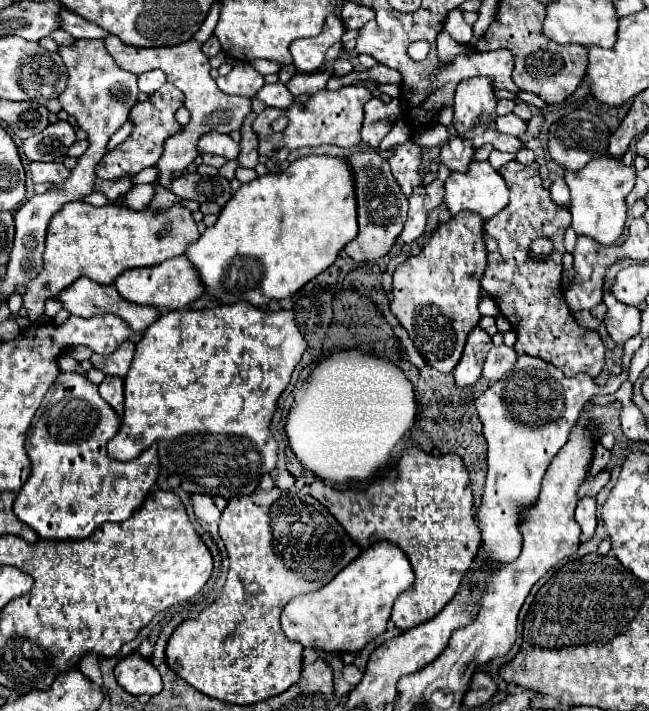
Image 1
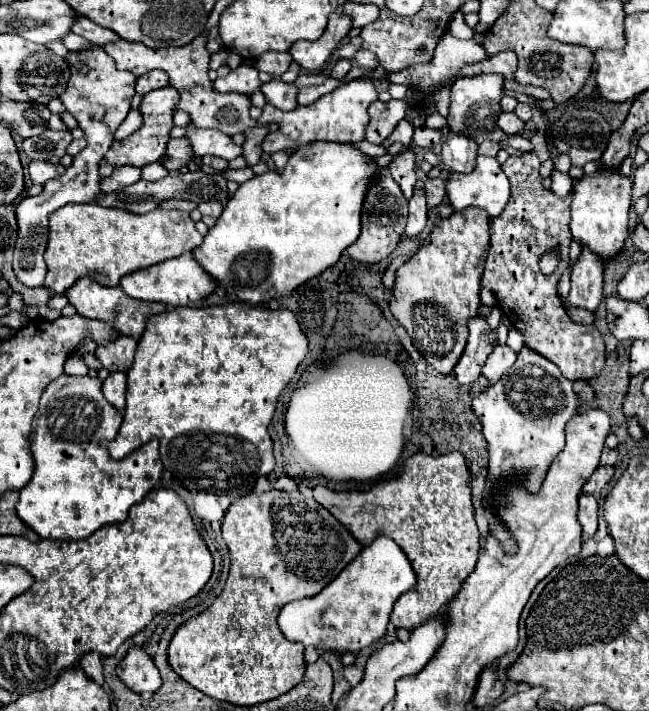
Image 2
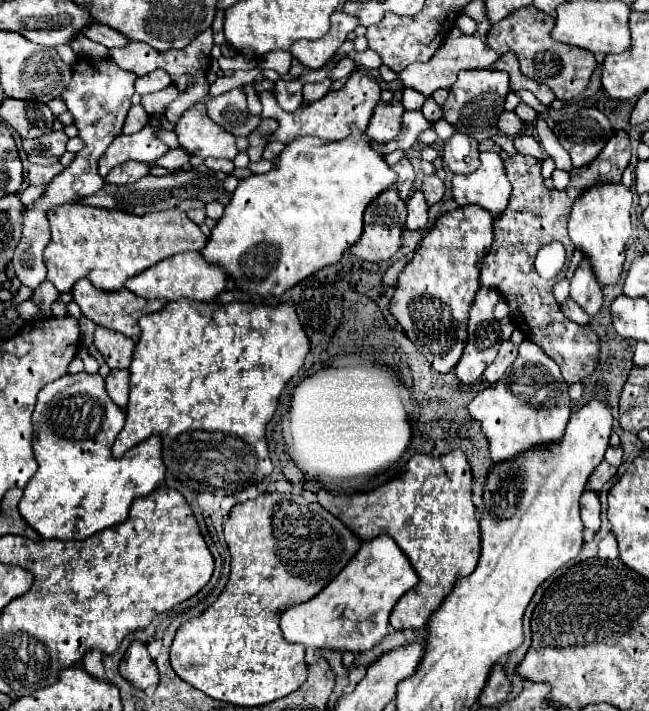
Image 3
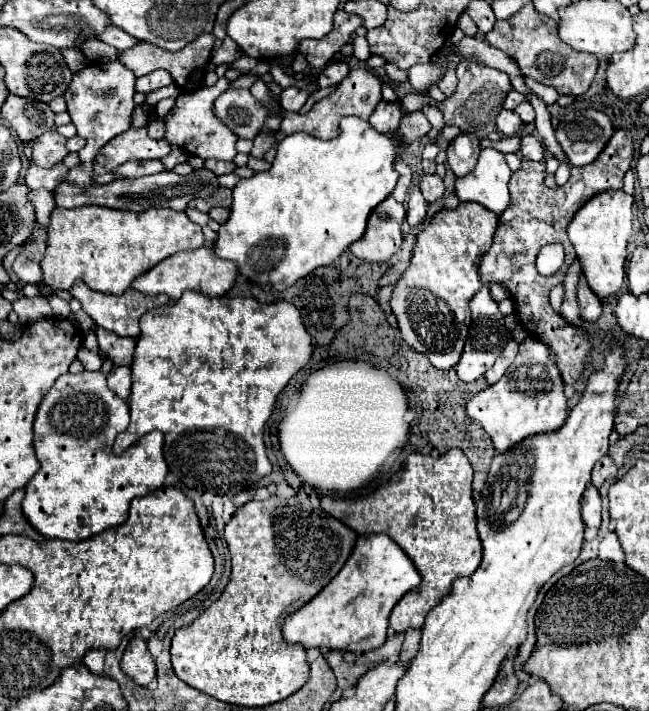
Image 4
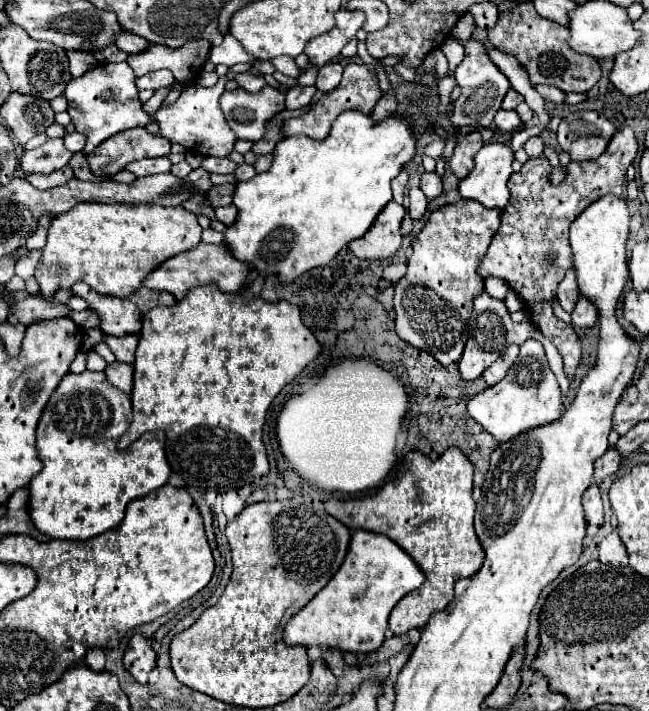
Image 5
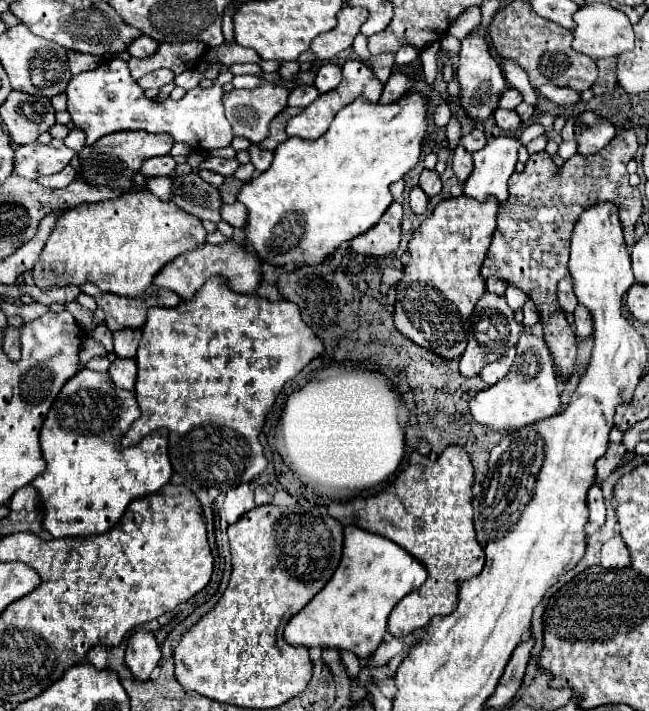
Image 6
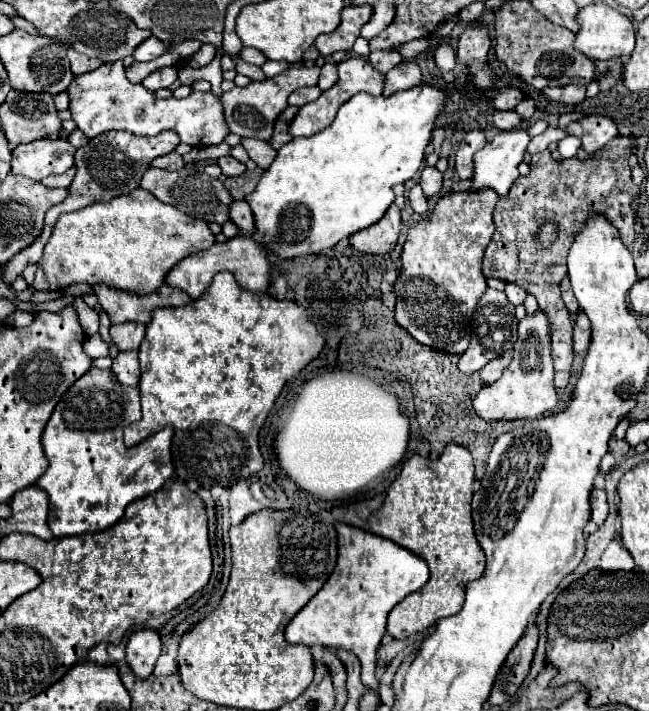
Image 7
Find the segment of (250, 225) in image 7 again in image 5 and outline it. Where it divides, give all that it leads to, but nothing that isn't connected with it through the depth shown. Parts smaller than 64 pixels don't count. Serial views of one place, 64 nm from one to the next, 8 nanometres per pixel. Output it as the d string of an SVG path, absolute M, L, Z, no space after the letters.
M232 204L232 206L226 206L226 208L216 208L214 212L216 212L216 220L220 220L224 226L230 226L230 224L234 222L238 210L236 210L236 206Z

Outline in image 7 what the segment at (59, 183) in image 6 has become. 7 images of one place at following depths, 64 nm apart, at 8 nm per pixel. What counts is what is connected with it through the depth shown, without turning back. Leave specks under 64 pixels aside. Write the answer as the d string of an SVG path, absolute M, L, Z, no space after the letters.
M70 168L68 172L64 172L60 176L46 176L42 180L42 184L48 188L68 188L72 184L72 180L74 180L74 168Z

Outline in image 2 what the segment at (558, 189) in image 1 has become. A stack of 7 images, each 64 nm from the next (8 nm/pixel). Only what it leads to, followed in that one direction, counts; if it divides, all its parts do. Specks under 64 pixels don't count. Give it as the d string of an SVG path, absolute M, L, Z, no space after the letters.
M552 172L552 186L550 190L556 194L556 196L568 196L570 190L572 190L572 184L570 184L570 176L568 174L562 174L562 172Z

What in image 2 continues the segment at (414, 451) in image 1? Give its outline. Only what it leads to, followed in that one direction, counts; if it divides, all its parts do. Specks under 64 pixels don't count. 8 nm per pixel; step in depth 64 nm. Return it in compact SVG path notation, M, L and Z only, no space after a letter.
M416 452L404 460L398 476L378 482L366 492L334 492L322 484L312 488L314 498L328 508L362 546L368 546L378 536L388 536L408 556L418 582L394 604L390 622L396 628L412 630L434 618L440 608L444 610L448 606L474 570L480 532L474 520L470 482L470 470L460 452L438 458Z

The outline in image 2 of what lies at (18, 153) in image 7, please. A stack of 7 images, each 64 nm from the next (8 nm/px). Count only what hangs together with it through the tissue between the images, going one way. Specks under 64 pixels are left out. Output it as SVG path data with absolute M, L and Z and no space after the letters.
M50 130L44 132L44 136L34 136L24 140L22 150L30 160L42 160L48 162L50 158L62 158L66 154L68 144L72 142L70 130Z

